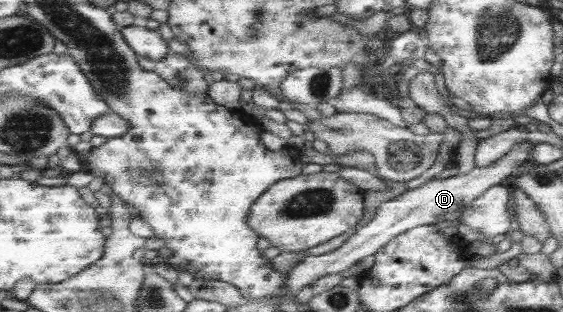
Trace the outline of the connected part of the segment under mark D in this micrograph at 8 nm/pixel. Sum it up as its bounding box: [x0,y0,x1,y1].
[282,141,534,296]

